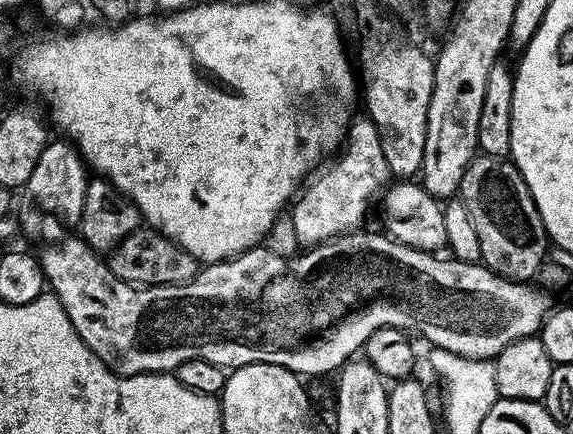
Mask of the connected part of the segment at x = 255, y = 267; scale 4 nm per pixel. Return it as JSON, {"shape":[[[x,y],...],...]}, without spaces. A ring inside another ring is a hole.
{"shape":[[[357,229],[347,231],[344,235],[335,235],[333,239],[319,243],[316,247],[301,250],[291,258],[267,249],[243,251],[232,259],[223,259],[221,263],[209,263],[201,266],[200,272],[189,283],[179,283],[178,285],[141,287],[135,283],[122,281],[112,272],[111,266],[105,260],[103,263],[100,260],[103,258],[79,237],[73,237],[73,239],[61,238],[59,241],[49,242],[45,246],[48,248],[42,253],[39,252],[38,258],[51,294],[56,295],[58,301],[62,301],[78,337],[82,337],[86,346],[110,370],[115,371],[121,377],[145,373],[172,373],[175,372],[178,365],[182,365],[182,361],[190,361],[191,359],[205,359],[225,369],[235,369],[242,365],[254,365],[255,363],[282,365],[286,369],[295,371],[301,377],[324,375],[327,371],[336,373],[363,348],[371,335],[378,333],[378,329],[383,327],[399,327],[401,331],[409,333],[416,330],[418,334],[425,335],[429,339],[429,344],[433,348],[441,347],[443,350],[449,350],[450,353],[461,355],[464,358],[495,360],[496,356],[502,353],[502,349],[506,349],[506,345],[510,345],[519,339],[535,336],[539,332],[540,326],[544,324],[544,318],[547,317],[550,310],[549,292],[547,290],[541,289],[528,281],[503,279],[501,275],[494,274],[488,267],[484,266],[483,262],[463,263],[451,257],[440,259],[444,257],[437,257],[430,251],[419,251],[413,247],[407,247],[405,243],[398,243],[387,234],[379,233],[380,235],[375,235],[372,231],[364,230]]]}

